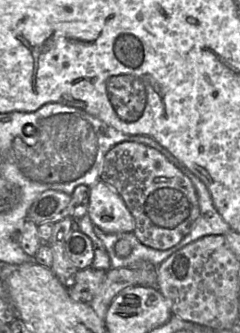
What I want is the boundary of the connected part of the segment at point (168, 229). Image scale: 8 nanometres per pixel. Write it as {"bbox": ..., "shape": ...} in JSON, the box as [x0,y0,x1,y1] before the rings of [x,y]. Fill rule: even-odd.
{"bbox":[101,141,200,250],"shape":[[[133,141],[116,144],[105,155],[101,180],[124,200],[135,220],[134,234],[146,246],[158,250],[178,244],[192,229],[200,207],[196,189],[158,150]]]}

